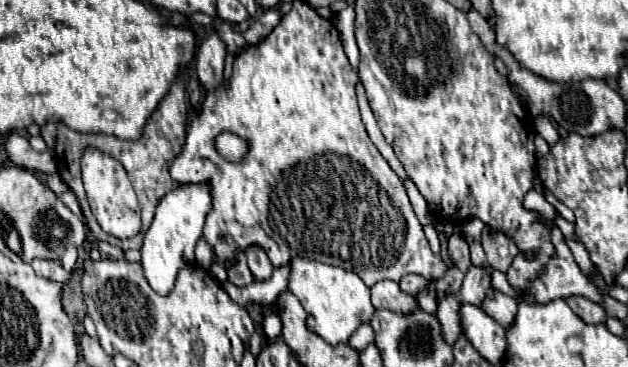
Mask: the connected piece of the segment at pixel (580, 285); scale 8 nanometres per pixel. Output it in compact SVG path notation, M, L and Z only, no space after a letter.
M558 226L552 228L552 240L556 246L556 256L546 266L546 272L538 276L538 280L532 280L530 288L524 292L534 296L534 300L540 304L546 304L556 298L568 298L568 296L584 296L600 304L602 294L576 264Z

